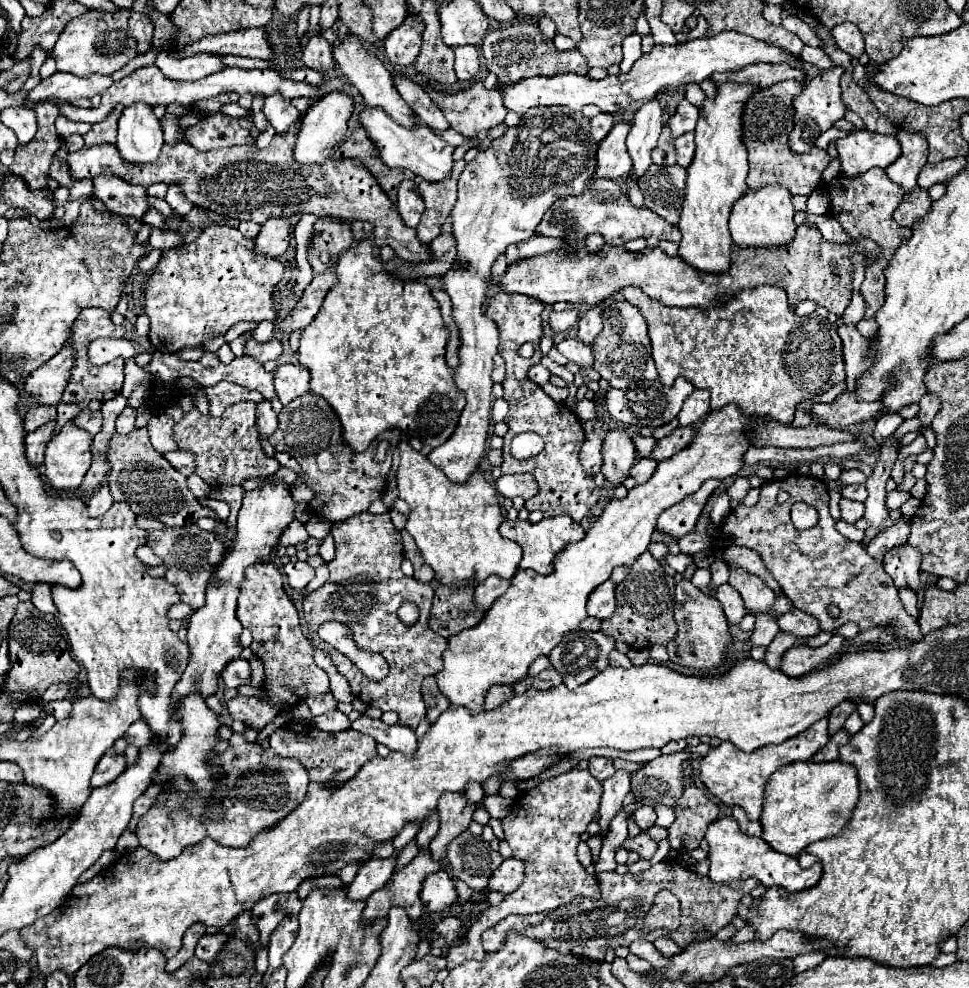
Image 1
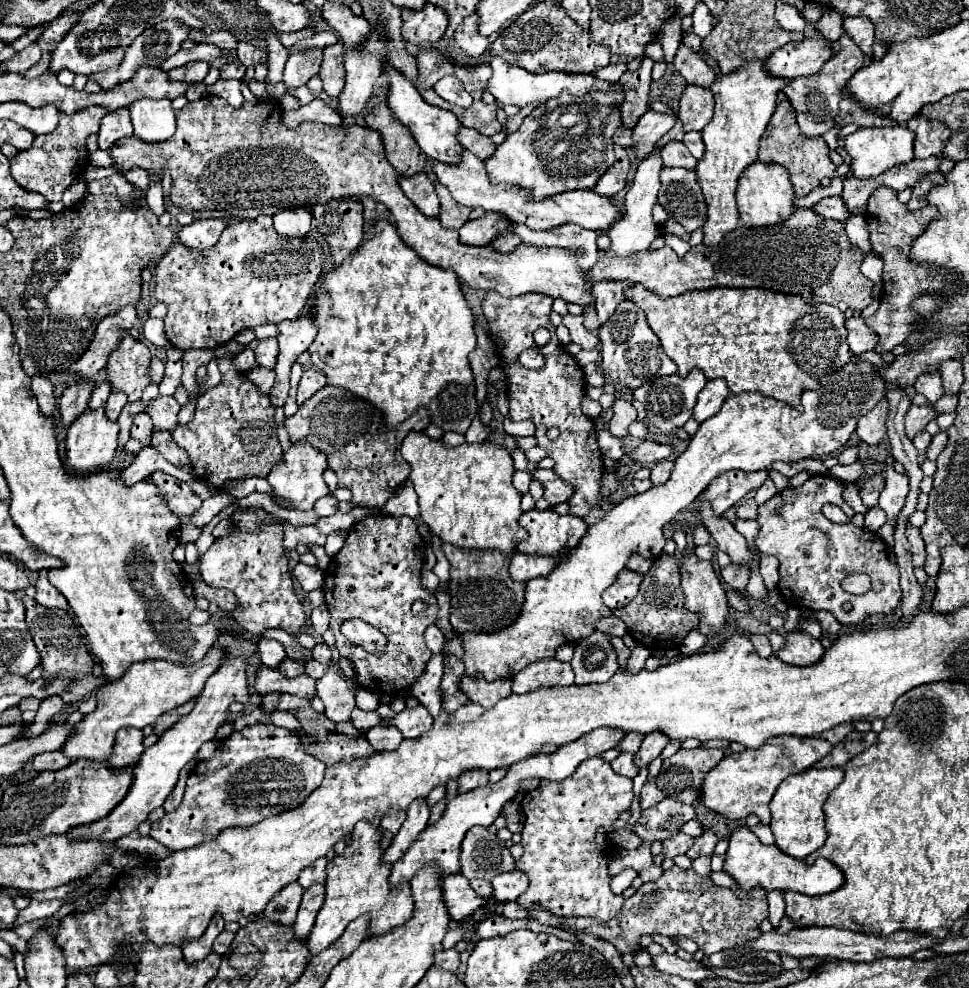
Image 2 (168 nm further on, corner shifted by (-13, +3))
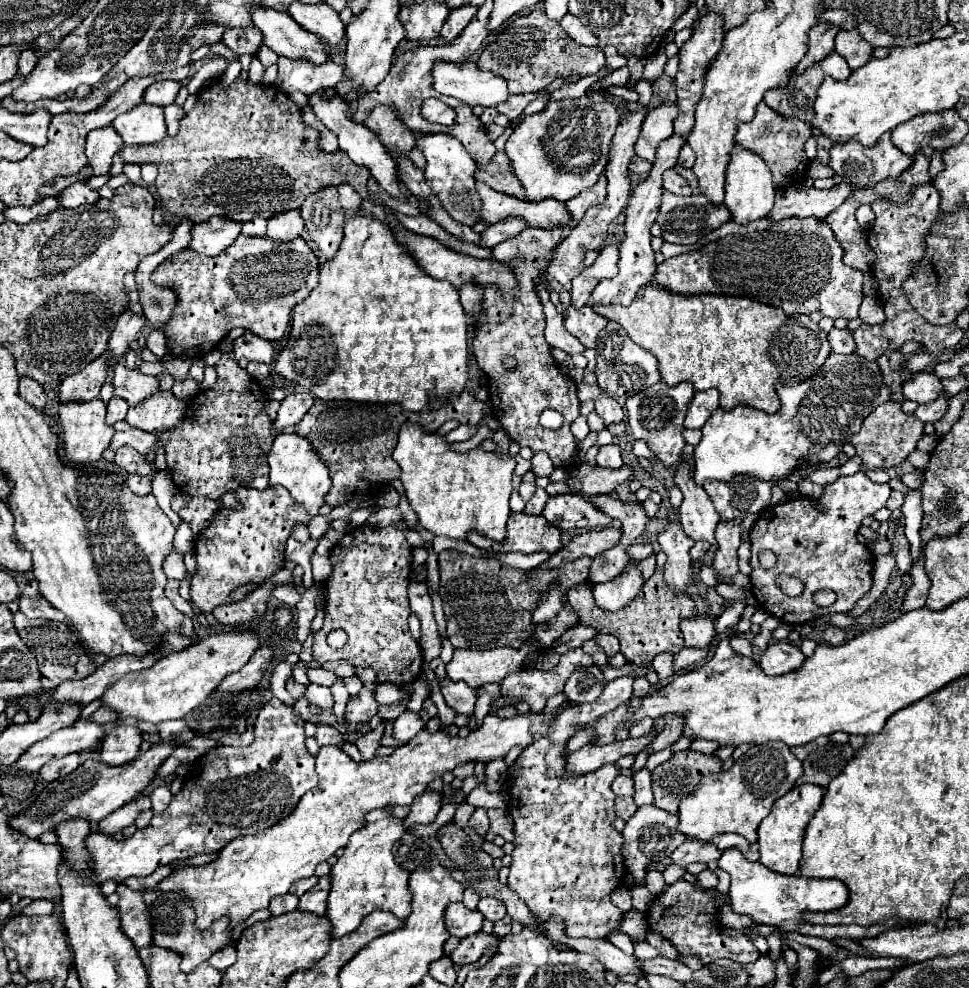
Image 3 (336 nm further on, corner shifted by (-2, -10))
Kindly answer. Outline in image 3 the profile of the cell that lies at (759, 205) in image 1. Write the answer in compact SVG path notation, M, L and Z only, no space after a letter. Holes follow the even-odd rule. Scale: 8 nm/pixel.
M737 146L731 152L731 162L727 166L725 202L723 202L727 206L727 210L731 212L731 220L735 224L749 224L759 218L765 218L773 208L773 200L775 200L775 186L771 182L769 168L757 154Z

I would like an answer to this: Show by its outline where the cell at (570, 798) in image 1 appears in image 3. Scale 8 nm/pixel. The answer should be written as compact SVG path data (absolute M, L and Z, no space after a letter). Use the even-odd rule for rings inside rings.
M621 676L611 682L607 682L605 690L601 696L591 702L591 704L573 704L557 720L553 722L553 732L549 736L537 736L525 752L515 760L521 768L521 776L515 780L515 784L509 788L509 814L513 816L515 824L515 840L513 840L513 864L511 864L511 874L507 878L509 890L513 890L521 900L529 906L529 910L541 918L541 920L551 920L551 918L561 918L565 924L565 934L571 938L605 938L611 930L615 930L621 922L623 912L611 904L609 894L623 882L625 876L625 866L623 866L623 856L621 856L621 846L623 846L623 834L613 828L613 822L617 818L615 814L615 792L611 790L613 776L619 774L615 764L601 766L595 772L581 774L581 776L559 776L553 774L553 768L561 768L565 754L563 748L567 740L573 736L573 726L571 724L593 724L597 716L603 716L605 712L611 712L617 708L617 704L623 704L629 700L633 692L633 676Z

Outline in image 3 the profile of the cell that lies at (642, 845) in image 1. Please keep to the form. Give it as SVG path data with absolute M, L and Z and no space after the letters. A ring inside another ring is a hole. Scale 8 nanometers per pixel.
M687 838L669 858L677 866L687 866L691 862L705 862L705 864L709 864L713 860L719 860L719 856L721 856L721 852L713 844L703 844L699 840Z

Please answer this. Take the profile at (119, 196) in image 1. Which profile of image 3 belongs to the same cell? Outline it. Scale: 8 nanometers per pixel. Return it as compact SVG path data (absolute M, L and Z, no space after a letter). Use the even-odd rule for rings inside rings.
M83 182L71 184L59 196L59 202L65 208L75 208L75 206L81 206L81 204L95 204L97 200L101 200L101 196L95 190L91 190L87 184L83 184Z

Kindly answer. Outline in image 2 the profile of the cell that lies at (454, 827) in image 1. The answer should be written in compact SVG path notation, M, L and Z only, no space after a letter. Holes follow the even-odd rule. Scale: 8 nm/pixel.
M464 771L464 775L458 779L458 793L472 791L474 787L488 783L488 771Z

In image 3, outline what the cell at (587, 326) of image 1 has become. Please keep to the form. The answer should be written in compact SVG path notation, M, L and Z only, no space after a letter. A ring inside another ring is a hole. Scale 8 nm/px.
M671 136L667 140L663 140L657 148L657 156L653 162L653 168L649 172L649 176L645 178L645 182L641 182L635 190L633 196L629 200L629 206L625 208L627 220L625 220L625 240L621 244L621 258L619 258L619 274L615 278L609 280L601 280L597 284L597 288L591 292L587 304L595 306L595 304L631 304L633 298L637 296L639 288L649 284L655 272L655 252L651 248L651 234L649 228L653 226L657 212L659 212L659 202L661 202L661 174L669 168L675 166L677 156L679 156L679 148L681 144L685 144L687 140L683 136Z

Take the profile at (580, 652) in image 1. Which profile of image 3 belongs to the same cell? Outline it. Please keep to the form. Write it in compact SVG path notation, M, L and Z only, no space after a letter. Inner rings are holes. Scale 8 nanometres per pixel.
M595 664L585 666L585 668L575 670L569 676L569 680L565 684L565 696L571 702L593 702L605 688L605 684L607 684L607 680Z

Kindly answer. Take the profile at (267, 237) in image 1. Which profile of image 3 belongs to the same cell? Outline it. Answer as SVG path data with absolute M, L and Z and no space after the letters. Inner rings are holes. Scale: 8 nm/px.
M299 210L293 212L285 212L281 216L273 216L267 224L267 238L271 240L281 240L281 242L289 242L295 240L297 236L301 236L303 232L303 220Z

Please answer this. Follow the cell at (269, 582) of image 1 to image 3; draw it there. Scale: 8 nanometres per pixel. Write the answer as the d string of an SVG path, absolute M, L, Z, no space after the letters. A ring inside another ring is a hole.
M239 488L235 496L241 500L241 510L219 510L207 530L195 536L197 572L191 580L191 600L201 612L211 612L215 606L231 602L237 588L245 584L261 584L279 572L285 564L285 542L297 522L307 524L311 518L285 488Z

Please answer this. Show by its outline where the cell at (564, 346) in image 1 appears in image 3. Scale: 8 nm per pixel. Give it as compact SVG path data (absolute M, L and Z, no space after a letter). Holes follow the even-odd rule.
M539 284L539 286L537 286L537 292L539 292L539 298L541 298L541 302L543 302L545 316L547 316L547 328L545 328L547 344L565 350L569 356L573 356L573 354L583 354L583 352L585 352L583 344L581 344L573 334L569 334L569 332L563 328L563 316L561 316L561 314L555 310L555 306L551 304L547 288L545 288L543 284Z

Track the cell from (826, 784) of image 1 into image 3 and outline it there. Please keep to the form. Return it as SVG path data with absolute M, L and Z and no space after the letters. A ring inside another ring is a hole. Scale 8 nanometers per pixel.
M801 784L789 790L785 796L777 798L771 806L771 812L767 818L759 824L759 854L761 864L765 864L769 870L779 874L797 874L799 860L801 860L801 848L803 848L803 836L809 820L817 812L823 800L823 788L817 784Z

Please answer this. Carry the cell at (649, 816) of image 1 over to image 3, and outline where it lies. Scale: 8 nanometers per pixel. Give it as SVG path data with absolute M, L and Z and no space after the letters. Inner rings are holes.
M653 804L637 808L637 812L627 820L623 828L623 858L625 858L625 868L637 878L637 884L645 884L645 866L651 862L661 862L673 852L677 846L681 846L687 836L677 830L679 826L679 816L665 812Z

